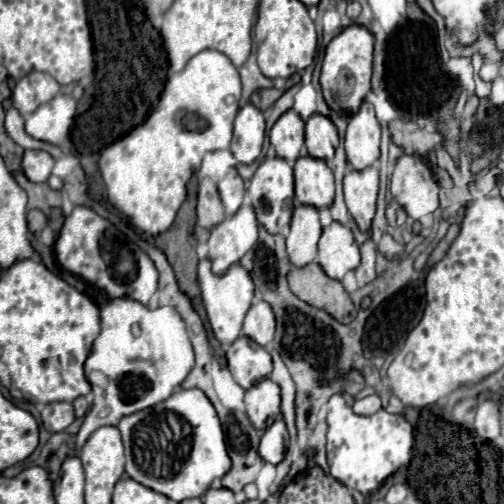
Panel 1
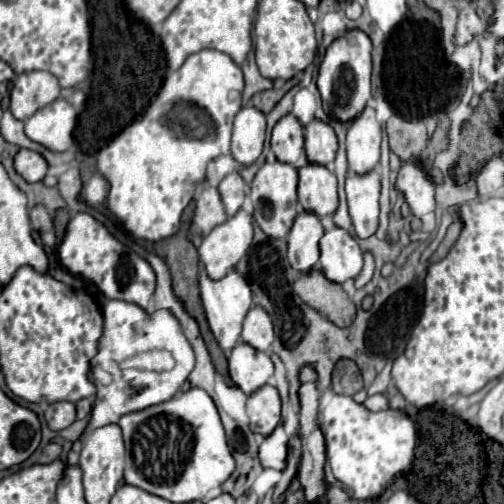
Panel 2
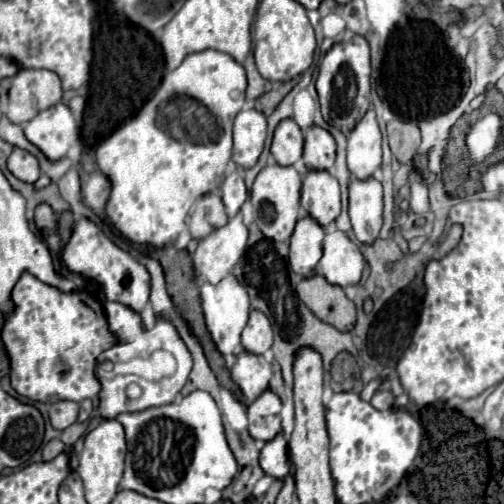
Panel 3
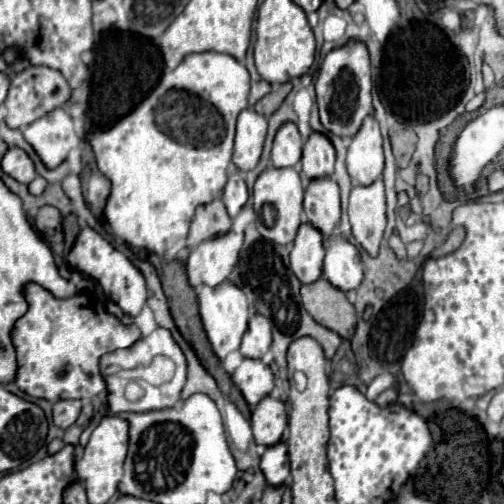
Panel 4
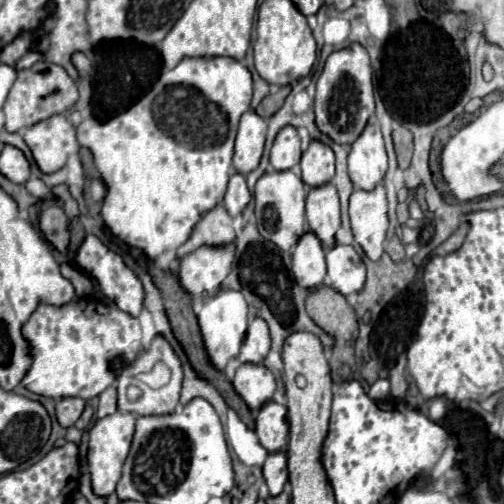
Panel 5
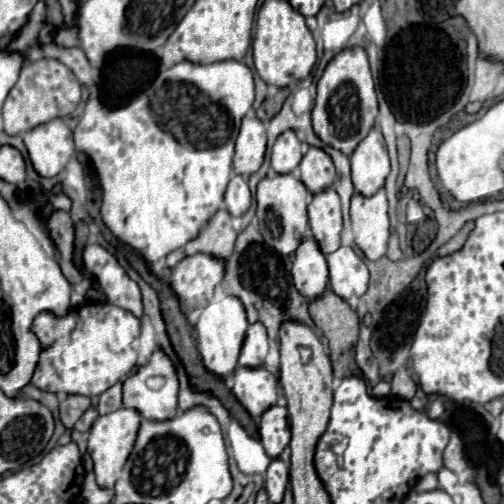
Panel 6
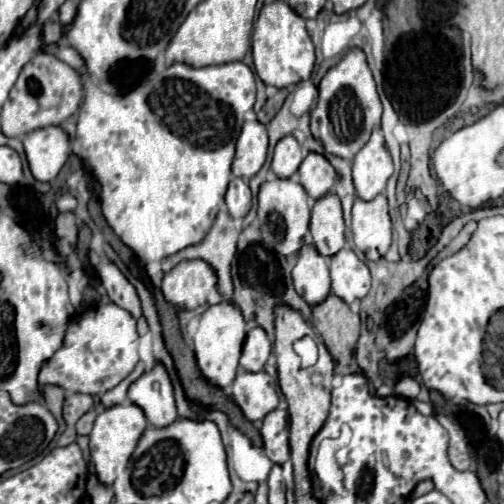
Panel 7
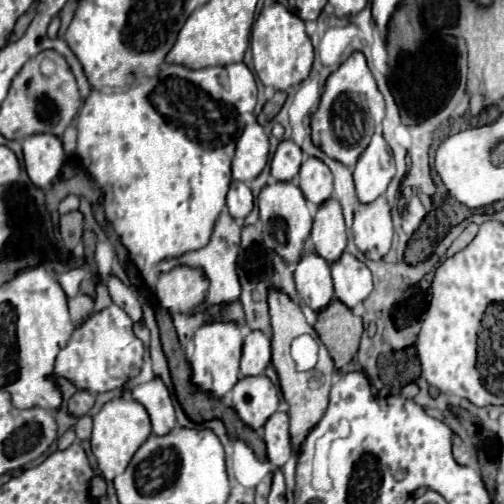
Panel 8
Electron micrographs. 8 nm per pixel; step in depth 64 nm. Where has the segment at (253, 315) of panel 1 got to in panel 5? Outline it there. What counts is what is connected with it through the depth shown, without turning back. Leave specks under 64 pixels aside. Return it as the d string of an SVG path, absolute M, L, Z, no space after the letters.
M254 318L250 324L248 324L248 332L246 332L246 338L242 342L242 348L240 348L240 362L256 362L256 364L262 364L266 354L270 350L270 334L268 334L268 326L262 318Z

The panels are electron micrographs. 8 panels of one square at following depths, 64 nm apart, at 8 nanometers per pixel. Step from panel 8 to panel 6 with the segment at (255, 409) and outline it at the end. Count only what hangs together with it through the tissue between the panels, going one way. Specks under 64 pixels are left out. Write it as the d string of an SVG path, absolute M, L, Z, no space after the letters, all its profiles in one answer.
M236 368L232 392L244 404L252 418L258 418L264 410L276 404L278 382L264 368Z

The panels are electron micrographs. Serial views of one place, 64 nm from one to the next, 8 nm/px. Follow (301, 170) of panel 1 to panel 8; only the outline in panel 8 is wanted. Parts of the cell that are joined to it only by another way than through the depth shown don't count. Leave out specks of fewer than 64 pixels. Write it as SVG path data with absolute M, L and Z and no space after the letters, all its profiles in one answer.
M328 198L318 206L314 216L310 238L316 246L316 254L324 260L338 260L346 248L346 226L338 200Z

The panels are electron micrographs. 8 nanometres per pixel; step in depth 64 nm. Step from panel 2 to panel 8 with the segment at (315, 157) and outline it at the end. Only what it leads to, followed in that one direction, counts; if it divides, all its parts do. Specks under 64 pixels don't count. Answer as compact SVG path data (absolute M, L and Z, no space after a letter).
M314 156L306 158L300 166L298 176L298 186L310 202L322 204L332 196L332 172L322 160Z

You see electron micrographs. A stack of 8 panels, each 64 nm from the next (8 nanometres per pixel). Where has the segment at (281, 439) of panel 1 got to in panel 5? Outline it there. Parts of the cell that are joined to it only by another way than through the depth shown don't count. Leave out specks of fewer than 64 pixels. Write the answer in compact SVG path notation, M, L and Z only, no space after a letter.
M280 450L280 452L274 452L274 454L268 454L264 466L264 480L268 484L268 490L272 496L280 494L286 480L288 480L288 468L286 468L286 454Z

